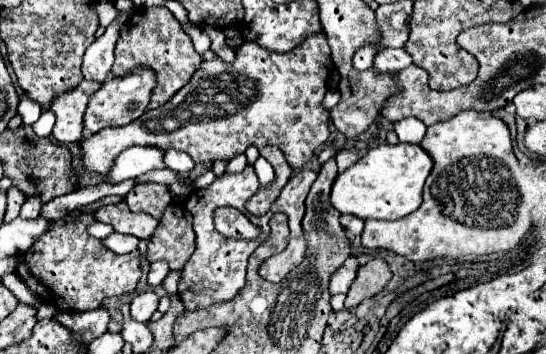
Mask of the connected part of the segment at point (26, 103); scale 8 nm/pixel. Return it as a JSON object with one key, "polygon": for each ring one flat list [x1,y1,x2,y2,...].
{"polygon":[[23,93,19,97,19,113,23,117,23,125,33,125,41,117,43,109,41,109,41,105,37,101,31,103,31,99,27,97,27,93]]}

